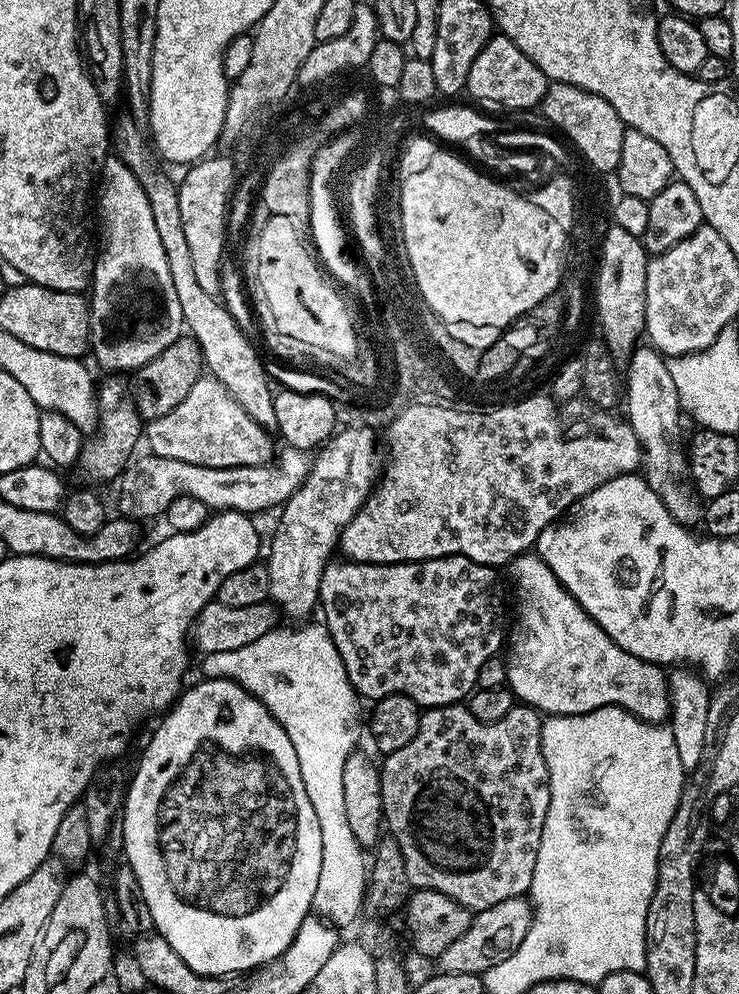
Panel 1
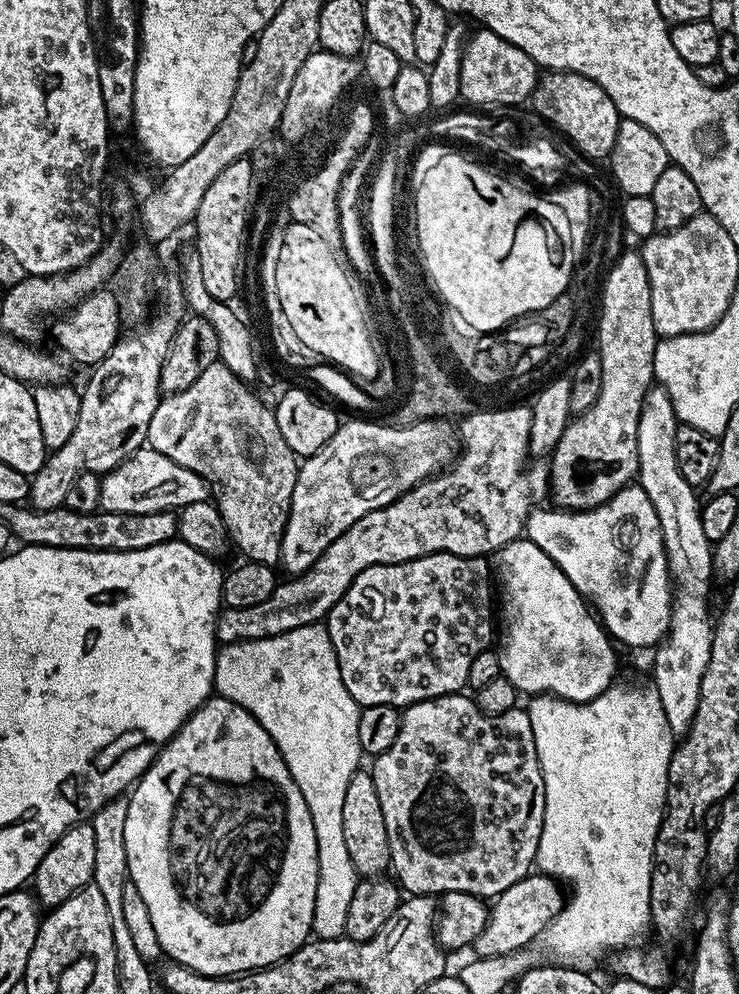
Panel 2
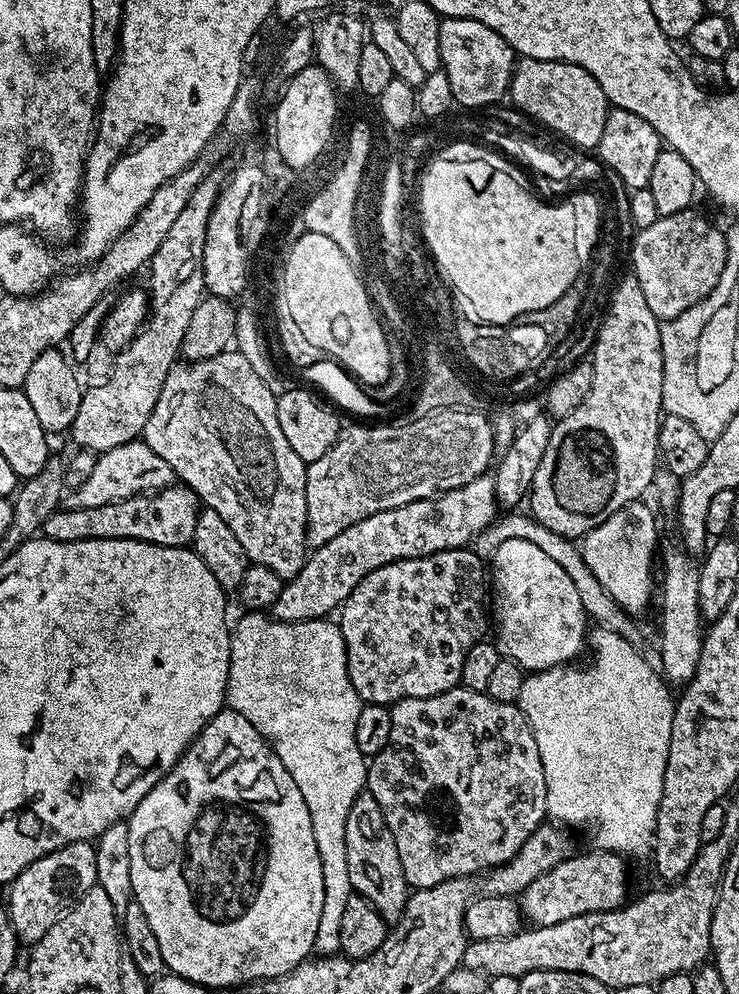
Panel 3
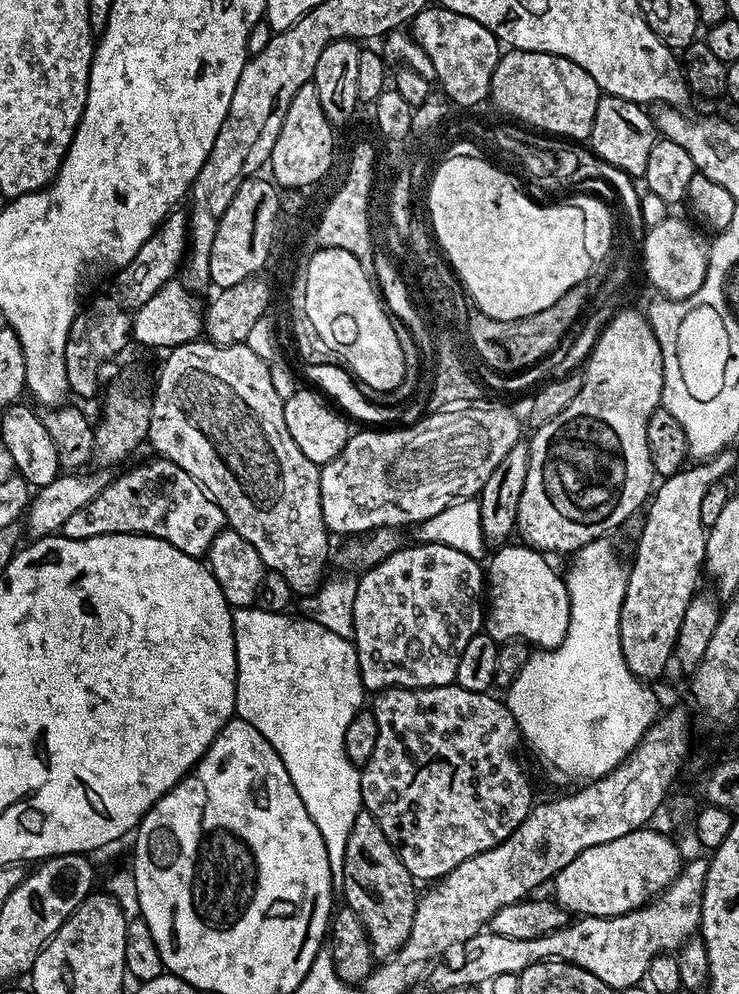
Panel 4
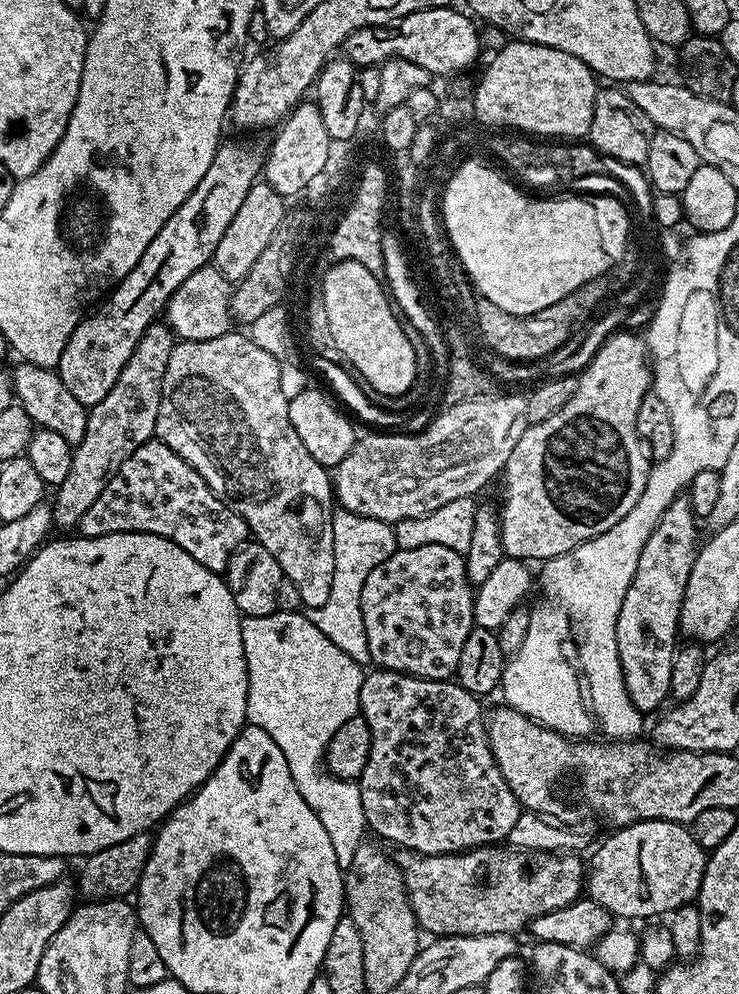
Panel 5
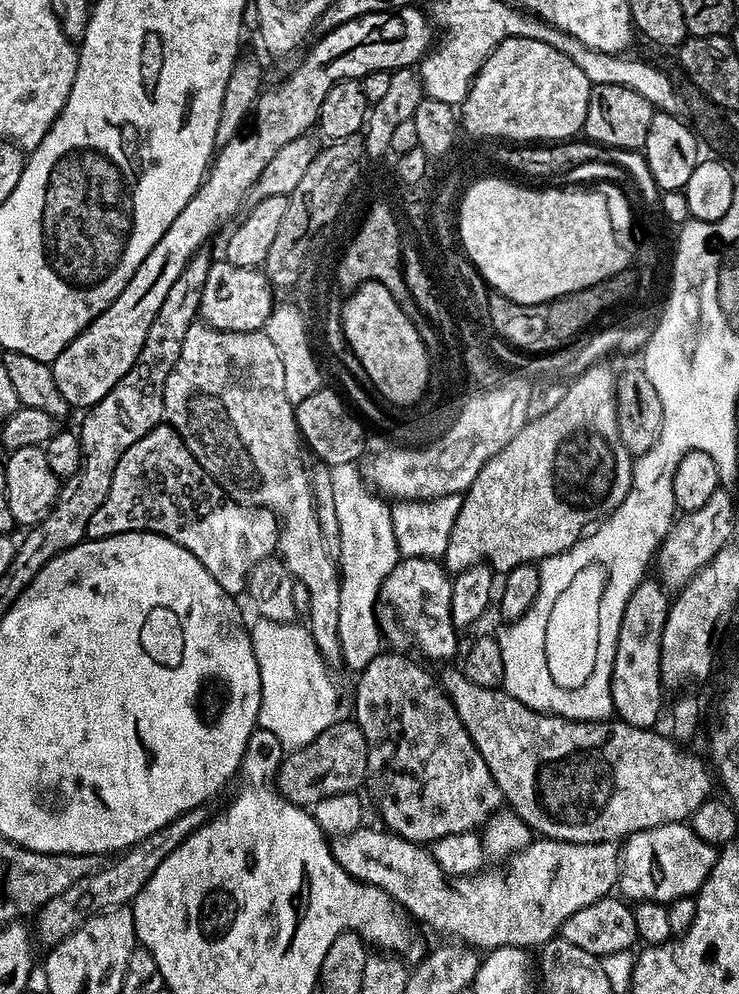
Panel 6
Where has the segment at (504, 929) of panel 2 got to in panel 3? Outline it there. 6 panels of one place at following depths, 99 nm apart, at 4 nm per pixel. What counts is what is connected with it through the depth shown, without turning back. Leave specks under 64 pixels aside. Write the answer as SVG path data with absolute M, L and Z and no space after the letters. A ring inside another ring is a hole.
M591 851L581 856L569 855L561 864L542 874L542 878L534 878L534 882L520 893L520 911L529 925L554 926L554 922L566 922L566 918L578 918L582 914L611 912L625 903L628 868L624 864L627 863L617 853Z

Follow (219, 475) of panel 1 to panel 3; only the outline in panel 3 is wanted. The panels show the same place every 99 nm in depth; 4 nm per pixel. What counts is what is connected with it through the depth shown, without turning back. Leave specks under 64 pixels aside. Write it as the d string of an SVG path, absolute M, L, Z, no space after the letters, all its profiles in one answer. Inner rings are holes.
M137 438L122 446L114 446L114 450L99 453L94 462L94 474L90 474L82 486L67 493L66 504L71 509L106 506L131 496L143 496L149 492L159 492L162 488L170 488L176 479L176 472L170 462L158 458L158 454L154 454L154 450L150 450L143 439Z

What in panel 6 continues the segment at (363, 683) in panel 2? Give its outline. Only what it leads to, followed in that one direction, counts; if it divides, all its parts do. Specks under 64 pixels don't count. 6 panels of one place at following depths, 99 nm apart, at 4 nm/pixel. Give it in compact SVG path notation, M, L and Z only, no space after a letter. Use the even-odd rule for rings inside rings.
M410 557L394 566L381 584L376 606L376 620L389 649L401 654L421 652L425 661L448 660L455 654L458 630L450 610L452 581L453 577L439 559Z

